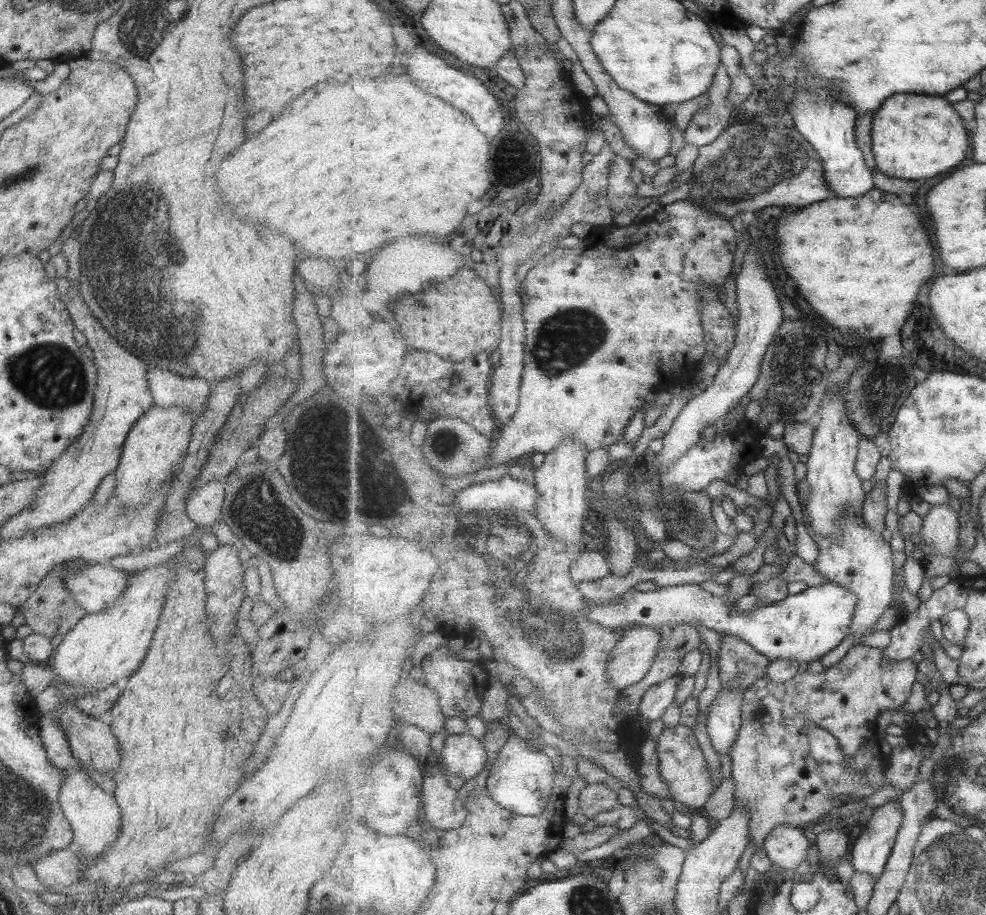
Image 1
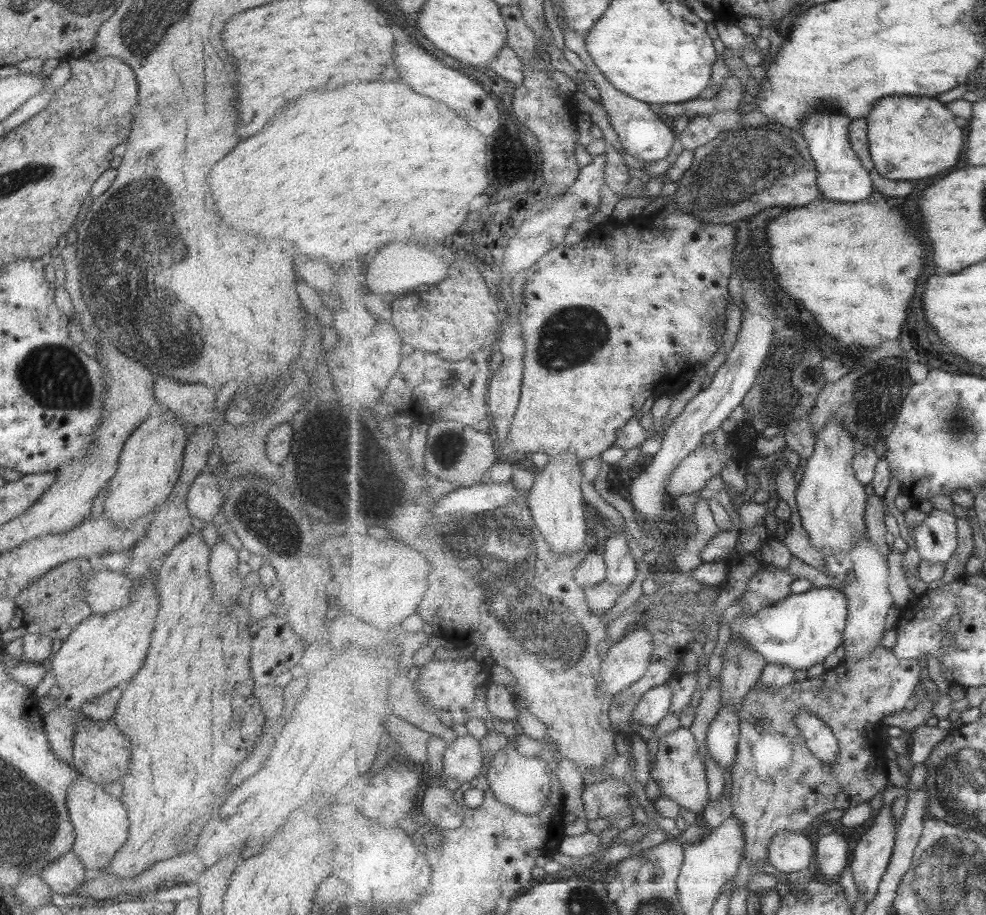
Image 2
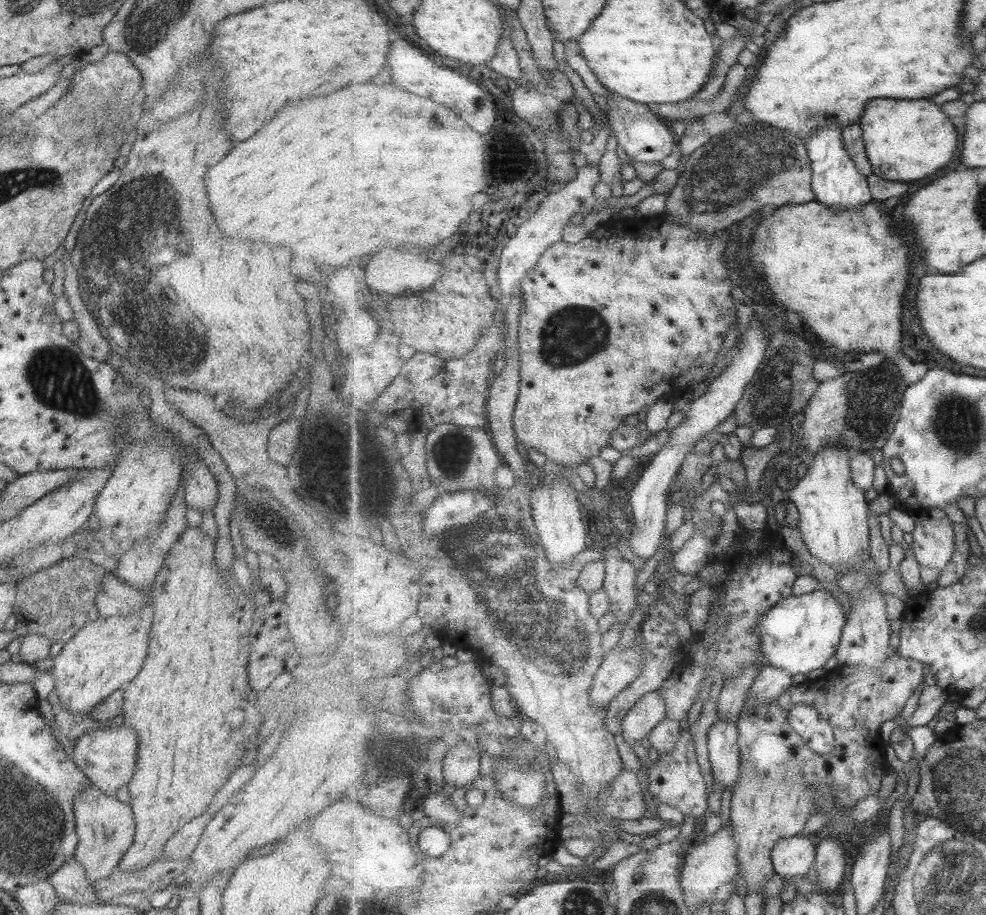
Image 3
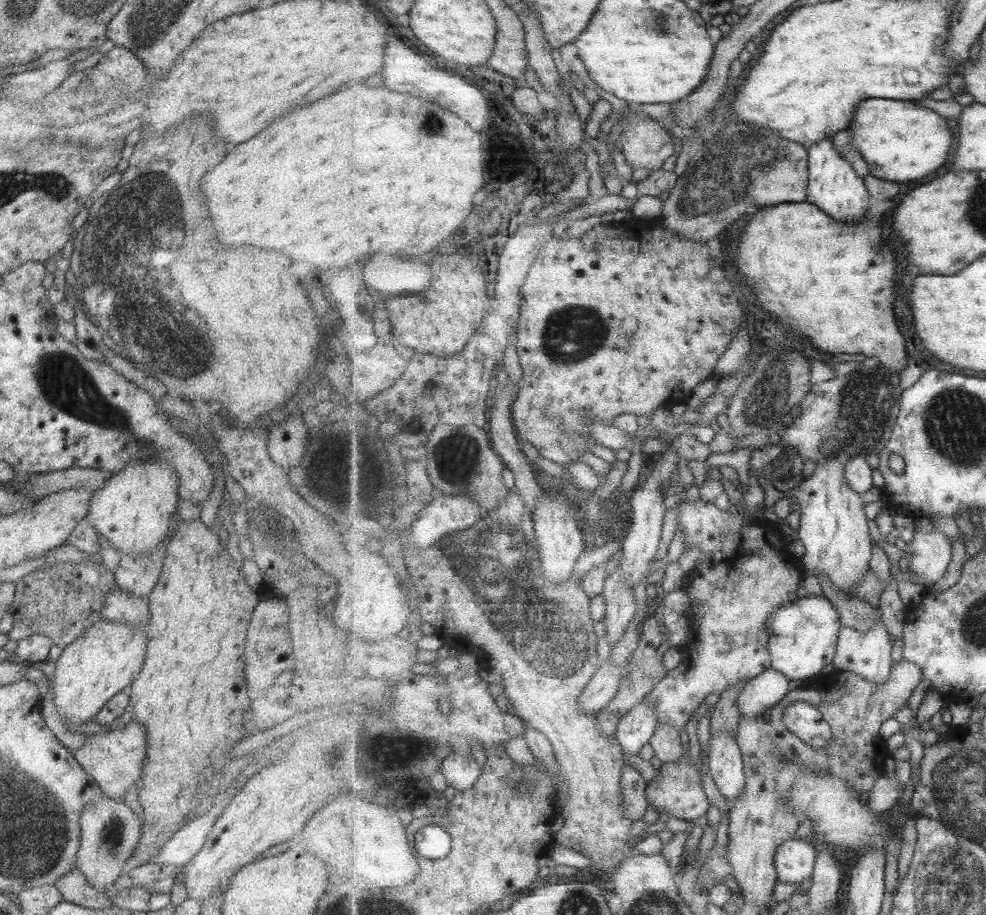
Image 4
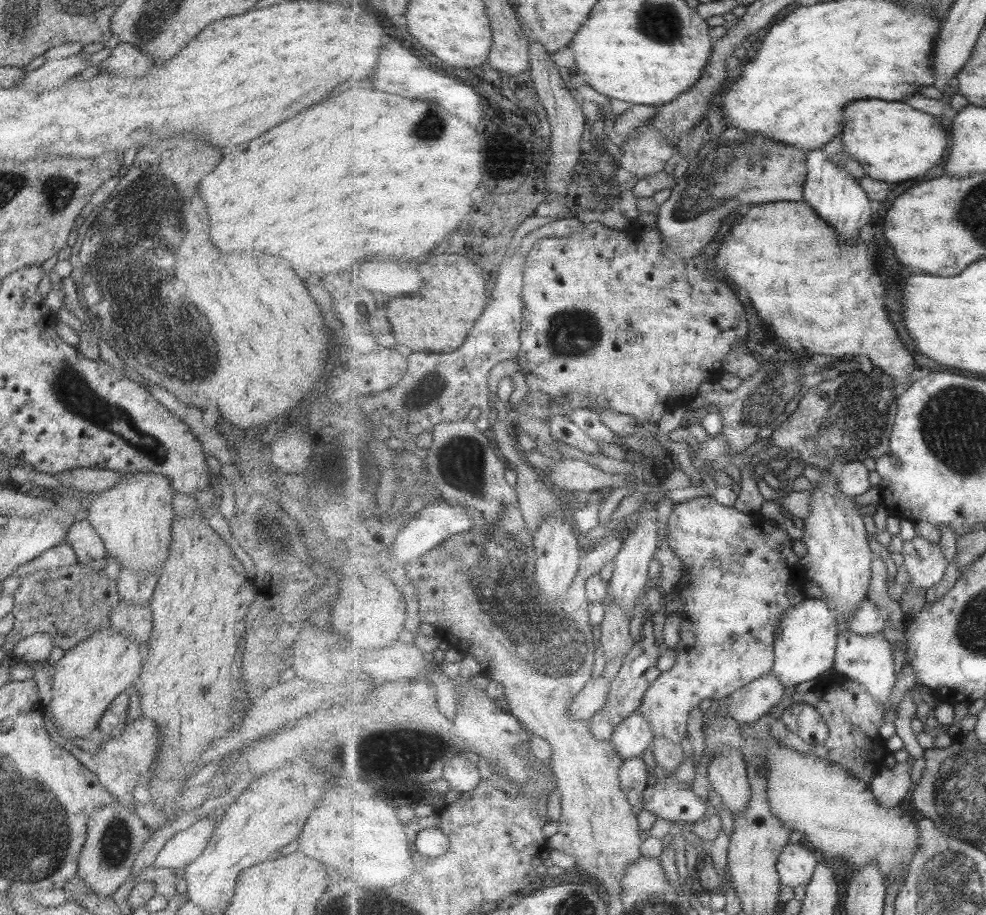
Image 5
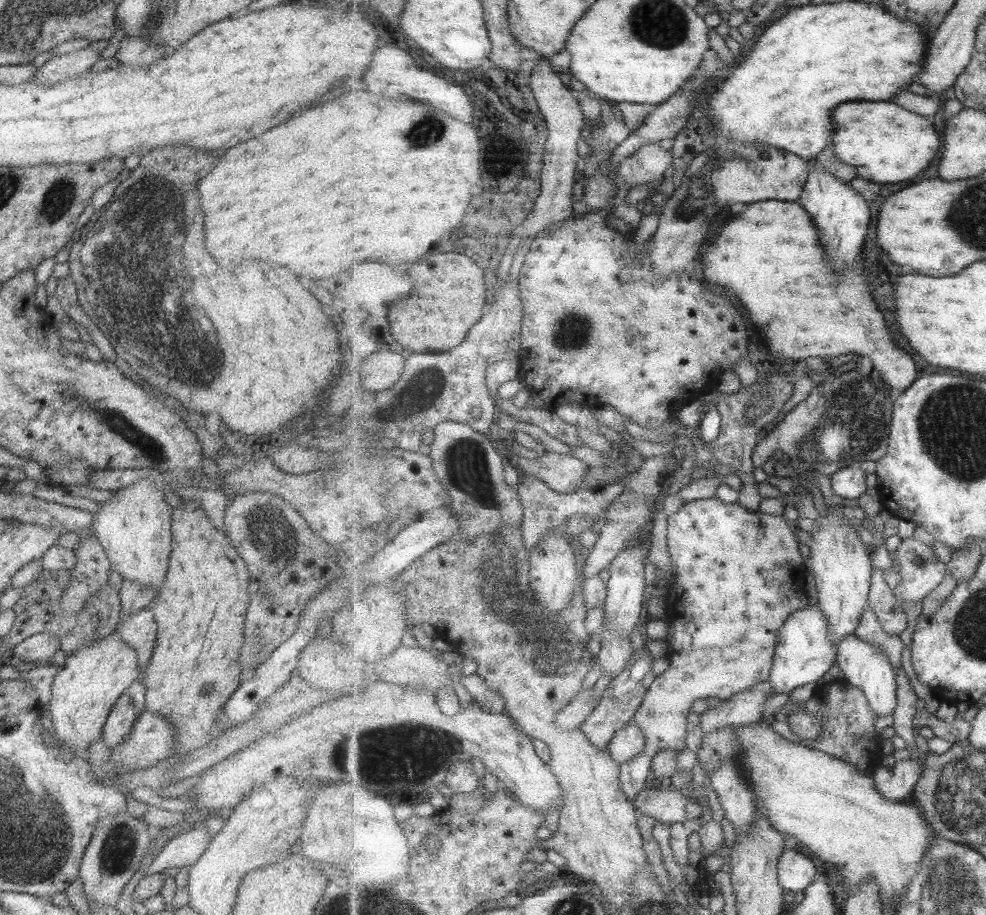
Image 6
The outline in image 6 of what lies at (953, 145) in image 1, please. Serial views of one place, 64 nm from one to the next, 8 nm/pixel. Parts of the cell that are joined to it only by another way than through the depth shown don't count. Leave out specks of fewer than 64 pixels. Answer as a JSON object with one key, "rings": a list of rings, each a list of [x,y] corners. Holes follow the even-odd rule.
{"rings":[[[855,101],[838,106],[835,113],[835,154],[857,166],[859,174],[879,184],[897,184],[921,176],[937,158],[944,142],[927,118],[893,101]]]}

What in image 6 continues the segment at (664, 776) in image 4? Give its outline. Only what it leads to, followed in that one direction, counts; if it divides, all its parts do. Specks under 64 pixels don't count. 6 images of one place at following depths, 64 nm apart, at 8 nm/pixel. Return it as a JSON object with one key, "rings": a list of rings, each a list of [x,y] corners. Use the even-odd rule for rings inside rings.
{"rings":[[[652,787],[638,794],[636,810],[669,825],[686,820],[701,820],[703,808],[690,794],[669,787]]]}

